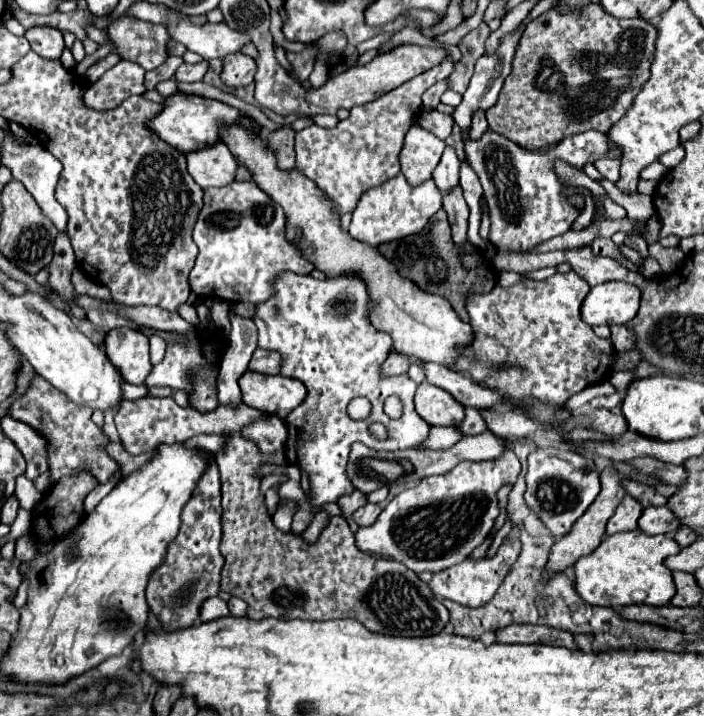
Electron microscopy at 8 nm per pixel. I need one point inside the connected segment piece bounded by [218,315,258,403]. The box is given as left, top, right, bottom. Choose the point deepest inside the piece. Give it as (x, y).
(242, 341)

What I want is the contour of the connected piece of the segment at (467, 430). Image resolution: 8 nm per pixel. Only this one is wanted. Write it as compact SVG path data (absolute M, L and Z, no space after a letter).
M466 409L466 417L458 425L458 433L466 437L466 435L480 435L484 431L486 431L486 425L484 425L484 419L480 417L478 409Z

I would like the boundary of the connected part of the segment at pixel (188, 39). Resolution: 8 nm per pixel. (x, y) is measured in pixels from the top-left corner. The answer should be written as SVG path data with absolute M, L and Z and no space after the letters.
M182 19L176 25L166 25L170 39L182 43L188 51L202 55L202 59L222 59L230 53L240 51L240 47L248 41L248 35L230 29L224 21L204 25L192 23L190 19Z

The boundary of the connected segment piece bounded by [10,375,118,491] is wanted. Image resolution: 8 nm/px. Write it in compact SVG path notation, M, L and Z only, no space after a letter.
M36 375L30 381L28 391L10 405L10 417L30 425L38 435L46 439L48 473L50 473L46 491L52 489L52 485L58 483L62 477L68 475L72 477L82 471L92 473L98 483L106 483L118 471L118 463L106 453L106 445L110 443L110 439L104 435L102 427L98 427L90 419L92 409L84 409L84 405L76 405L62 391L54 389L52 383L44 381L44 377Z

